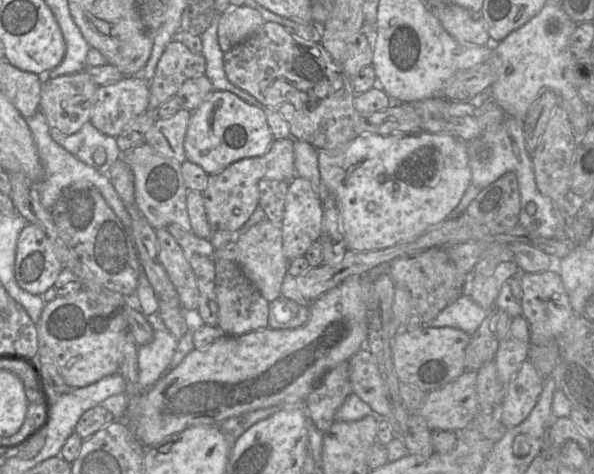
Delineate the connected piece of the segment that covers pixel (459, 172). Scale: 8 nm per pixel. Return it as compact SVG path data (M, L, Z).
M419 131L410 134L363 134L336 149L318 150L321 181L337 203L347 250L367 252L386 249L439 227L452 215L472 184L466 143L451 135Z

